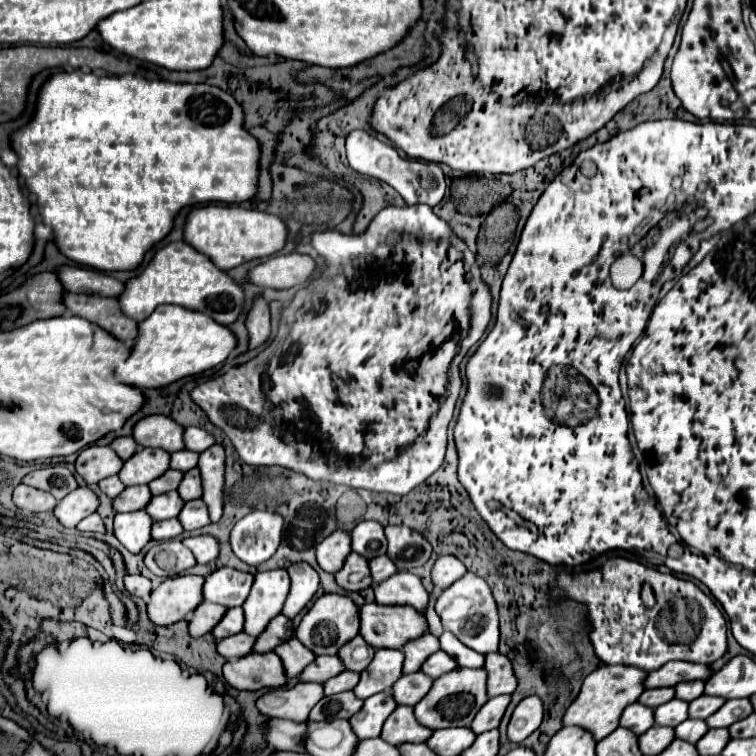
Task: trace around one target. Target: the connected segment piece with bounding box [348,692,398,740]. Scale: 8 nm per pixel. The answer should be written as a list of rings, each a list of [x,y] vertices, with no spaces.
[[[380,692],[366,698],[360,712],[356,712],[356,716],[352,716],[348,722],[352,724],[352,730],[356,732],[356,736],[360,736],[360,740],[378,738],[384,720],[396,706],[398,704],[392,700],[390,692]]]

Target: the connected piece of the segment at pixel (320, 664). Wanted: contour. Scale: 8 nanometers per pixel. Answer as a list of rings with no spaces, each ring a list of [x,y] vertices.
[[[318,656],[312,664],[308,664],[308,668],[304,668],[304,672],[300,674],[300,680],[326,682],[328,678],[340,674],[342,670],[344,666],[338,656]]]

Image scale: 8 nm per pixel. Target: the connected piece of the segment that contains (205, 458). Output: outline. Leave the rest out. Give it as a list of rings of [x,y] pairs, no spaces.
[[[214,444],[200,452],[198,470],[202,476],[202,500],[208,504],[208,514],[212,522],[222,516],[222,484],[224,484],[224,448]]]

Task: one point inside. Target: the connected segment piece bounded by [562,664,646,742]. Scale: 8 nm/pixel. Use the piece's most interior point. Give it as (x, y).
(605, 692)

